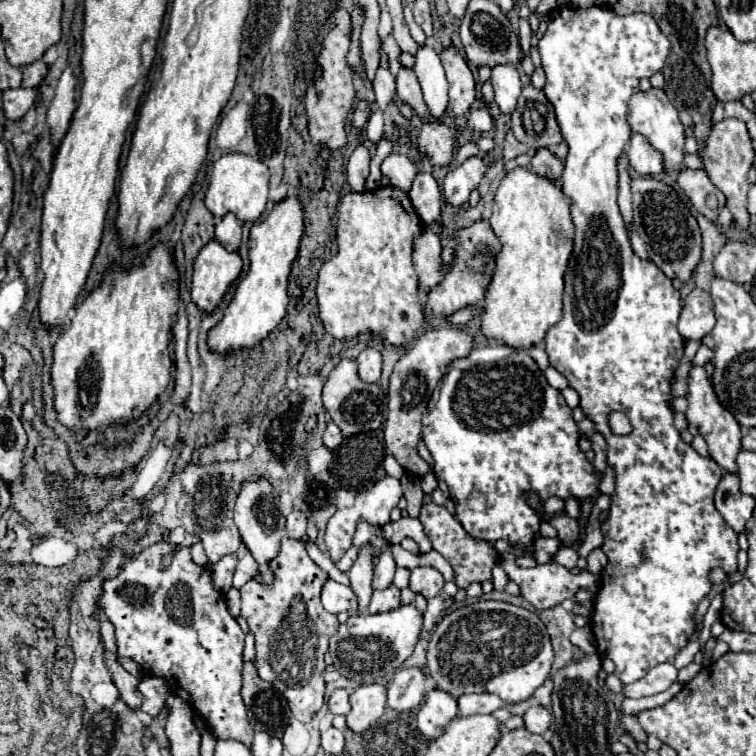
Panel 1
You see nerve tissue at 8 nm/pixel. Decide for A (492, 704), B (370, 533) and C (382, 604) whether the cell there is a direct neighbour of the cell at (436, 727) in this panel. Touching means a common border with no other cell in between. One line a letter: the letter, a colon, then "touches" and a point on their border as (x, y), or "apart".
A: touches (457, 706)
B: apart
C: apart

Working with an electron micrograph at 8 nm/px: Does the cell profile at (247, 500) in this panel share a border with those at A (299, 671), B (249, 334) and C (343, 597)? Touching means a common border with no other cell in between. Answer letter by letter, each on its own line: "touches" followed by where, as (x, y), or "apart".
A: touches (270, 567)
B: apart
C: apart

